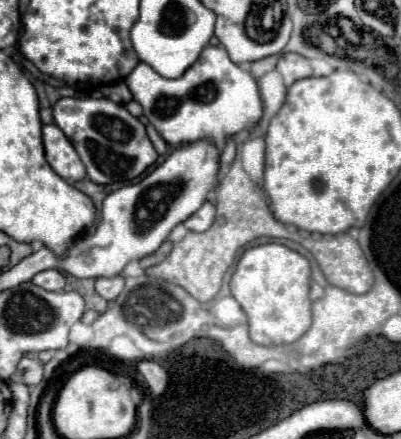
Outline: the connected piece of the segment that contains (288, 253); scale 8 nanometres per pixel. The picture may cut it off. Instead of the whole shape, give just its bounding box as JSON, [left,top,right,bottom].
[229,244,311,346]

